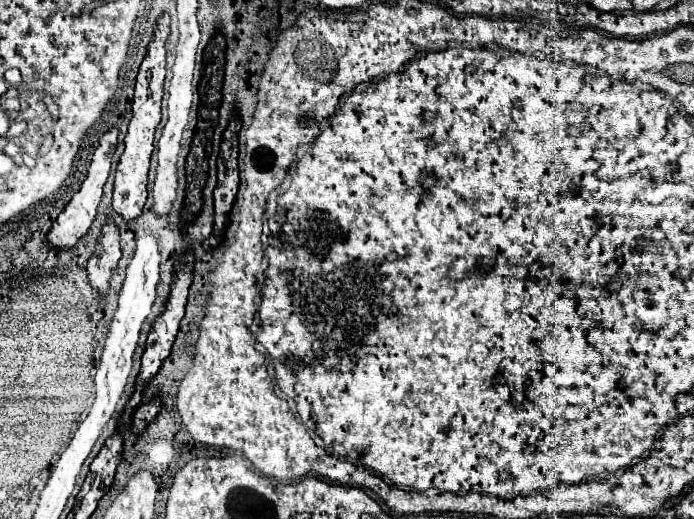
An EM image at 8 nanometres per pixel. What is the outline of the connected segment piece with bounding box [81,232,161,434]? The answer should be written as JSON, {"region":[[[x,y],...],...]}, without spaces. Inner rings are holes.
{"region":[[[147,232],[145,236],[141,236],[137,240],[135,256],[133,256],[131,264],[127,266],[127,278],[125,278],[121,294],[119,294],[119,308],[113,316],[109,336],[105,340],[105,350],[101,354],[99,370],[95,374],[97,398],[95,398],[87,418],[83,420],[85,426],[81,426],[81,430],[89,430],[89,434],[101,434],[103,424],[113,416],[115,406],[117,406],[117,402],[123,394],[123,388],[125,388],[129,372],[131,372],[131,358],[133,358],[133,352],[135,352],[135,346],[137,346],[141,324],[149,316],[151,306],[155,302],[155,288],[157,288],[157,282],[159,282],[159,264],[161,264],[159,240],[153,232]]]}

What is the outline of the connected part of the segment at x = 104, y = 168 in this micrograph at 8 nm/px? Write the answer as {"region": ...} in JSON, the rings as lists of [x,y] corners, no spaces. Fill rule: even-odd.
{"region":[[[111,128],[109,132],[105,132],[99,140],[99,148],[95,150],[93,154],[93,162],[89,166],[89,172],[87,172],[87,178],[85,182],[81,184],[81,190],[71,198],[71,202],[65,206],[65,210],[57,216],[57,220],[53,222],[49,234],[47,234],[47,246],[53,248],[53,250],[67,250],[67,248],[73,248],[91,228],[95,216],[97,216],[97,206],[101,202],[101,196],[103,196],[103,184],[107,182],[107,176],[109,176],[109,166],[111,166],[111,156],[117,148],[117,134],[119,130],[117,128]]]}

